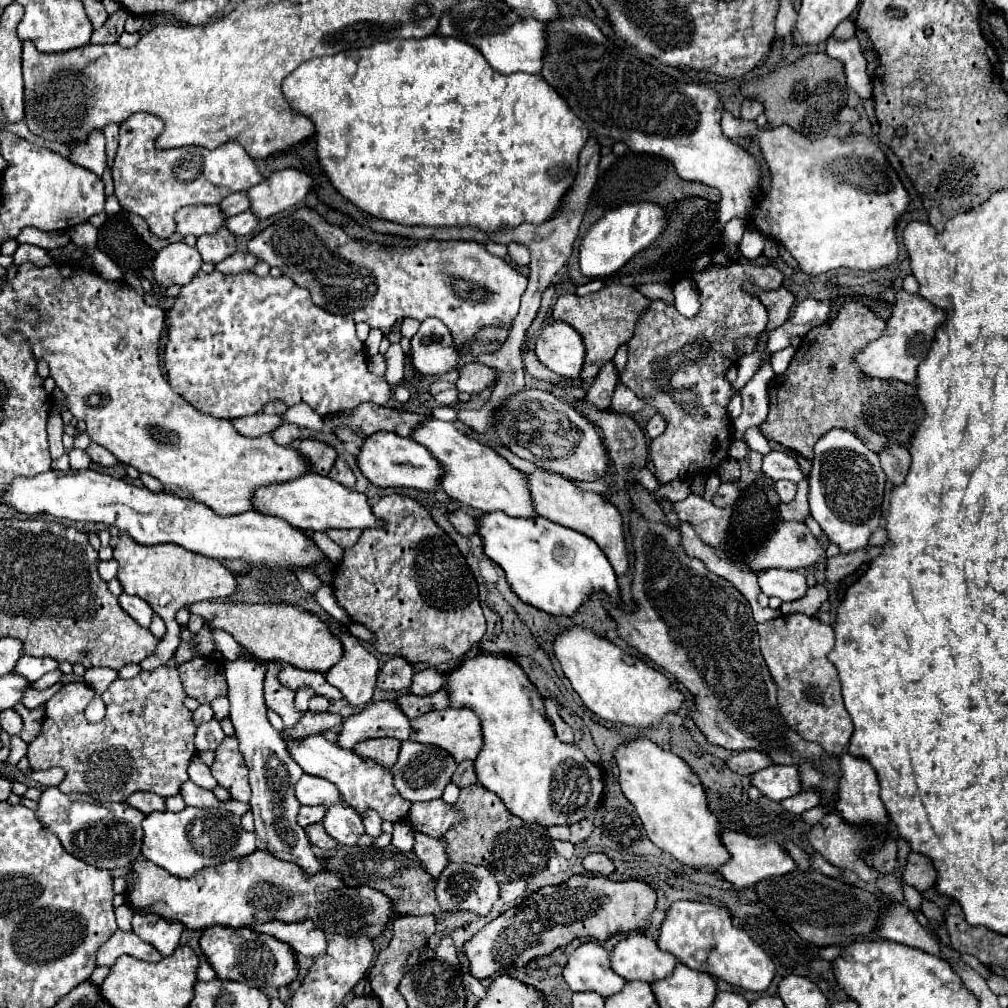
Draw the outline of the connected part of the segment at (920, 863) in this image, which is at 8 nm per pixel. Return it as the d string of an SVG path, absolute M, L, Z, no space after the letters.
M909 853L907 863L903 867L903 883L915 887L917 891L925 891L935 885L937 871L933 869L931 861L919 853Z

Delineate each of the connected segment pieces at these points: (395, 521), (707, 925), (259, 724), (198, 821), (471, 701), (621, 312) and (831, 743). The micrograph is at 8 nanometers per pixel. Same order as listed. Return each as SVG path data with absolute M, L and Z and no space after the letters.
M385 495L385 497L377 499L371 505L371 509L373 509L375 517L379 517L383 521L383 527L379 527L379 529L365 529L363 535L361 535L361 539L355 543L355 547L343 549L343 561L337 565L335 575L333 575L333 593L335 593L335 599L337 599L339 607L351 617L351 621L355 621L359 625L365 625L373 633L373 637L375 637L373 647L379 653L393 655L393 657L403 657L411 665L427 663L431 667L463 657L485 635L485 617L483 617L483 611L481 611L481 605L479 605L479 597L477 597L477 583L475 583L475 577L473 577L469 565L465 563L465 557L461 555L461 551L457 549L457 545L453 543L453 539L443 529L437 527L437 523L431 519L429 511L421 503L417 503L415 499L405 497L405 495Z
M675 901L659 931L659 949L677 957L695 971L709 973L733 987L747 991L765 991L775 975L775 963L769 955L739 927L733 927L729 913L723 907L697 901Z
M237 659L225 665L227 685L229 685L229 703L231 703L231 721L235 727L235 735L239 739L239 751L245 759L249 769L249 785L251 785L251 811L255 815L255 833L267 845L267 851L283 861L295 863L303 867L303 873L313 875L323 869L321 861L313 855L311 843L297 823L299 801L293 793L295 781L303 775L299 765L287 753L287 747L267 719L267 705L263 701L263 679L265 679L265 665L255 665L255 661Z
M185 807L179 813L161 811L149 813L143 819L143 845L141 853L151 863L163 867L175 877L191 877L199 869L213 867L237 857L245 857L257 849L255 833L241 827L241 819L225 809Z
M479 653L461 661L445 681L453 707L473 709L481 719L483 747L475 759L479 783L527 823L573 825L601 803L601 769L577 745L561 743L545 719L543 699L509 657Z
M607 285L597 293L591 293L587 297L579 295L561 295L553 307L553 319L569 323L577 333L581 333L585 343L585 363L581 369L583 379L593 379L599 369L613 359L617 347L633 337L635 323L639 317L649 309L651 299L639 293L631 285Z
M793 613L787 617L777 617L771 621L765 621L759 625L759 637L761 637L761 653L765 657L765 663L773 675L773 681L779 687L779 711L785 717L785 721L805 739L817 741L827 753L841 755L847 751L849 739L853 735L853 723L851 717L843 705L841 699L841 683L837 677L835 665L827 659L835 645L835 633L831 625L821 623L817 617L809 617L803 613Z

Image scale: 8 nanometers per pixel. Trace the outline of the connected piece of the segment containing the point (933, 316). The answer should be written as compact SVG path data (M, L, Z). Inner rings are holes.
M899 289L883 335L867 343L863 349L859 349L853 357L853 363L863 375L871 379L895 379L903 383L913 383L917 375L917 365L923 361L923 357L927 357L935 337L935 329L943 321L945 321L943 309L931 305L921 295L913 295L907 293L905 289Z

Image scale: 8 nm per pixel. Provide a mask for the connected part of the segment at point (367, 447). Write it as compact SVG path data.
M381 431L365 437L363 447L357 453L357 465L361 473L377 487L411 487L421 491L437 491L443 467L423 445L411 441L409 437L399 437L397 433Z

